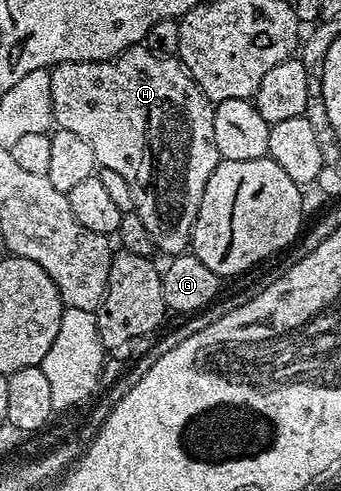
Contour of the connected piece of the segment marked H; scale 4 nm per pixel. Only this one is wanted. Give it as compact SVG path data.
M138 44L130 46L128 50L124 50L123 53L118 54L116 58L108 58L105 62L60 62L59 65L52 67L51 70L51 104L53 105L54 123L56 123L60 129L66 130L67 132L75 132L75 136L79 136L82 140L87 140L87 144L91 144L91 152L95 152L95 160L97 161L98 167L105 167L114 172L119 172L120 176L123 176L123 179L126 180L127 184L130 186L131 194L134 196L134 211L139 216L139 220L143 220L147 232L151 232L151 240L153 241L154 247L156 247L160 253L162 250L162 252L165 253L165 256L176 256L178 254L186 253L186 251L190 249L193 241L193 225L197 219L199 204L203 200L203 192L207 188L207 180L211 180L211 172L215 172L217 163L222 161L222 159L215 148L215 128L213 127L214 103L210 102L209 98L199 88L199 84L195 84L195 80L187 73L185 67L181 65L181 59L176 56L157 54L155 51L150 50L148 46Z

